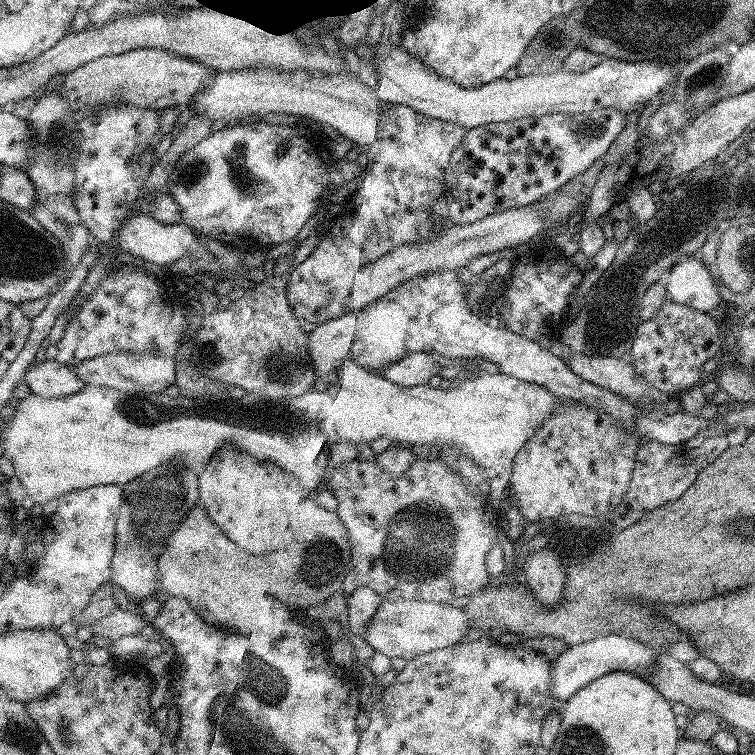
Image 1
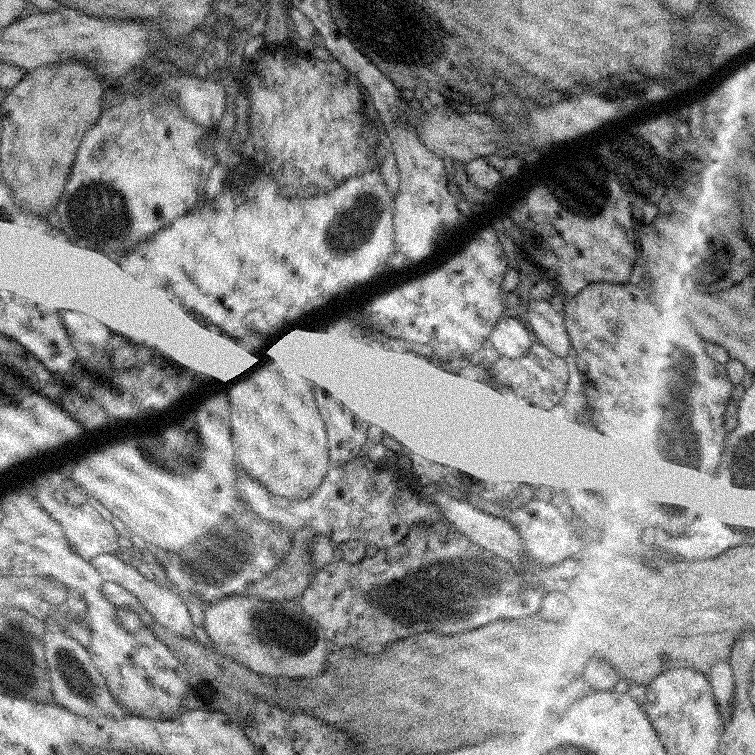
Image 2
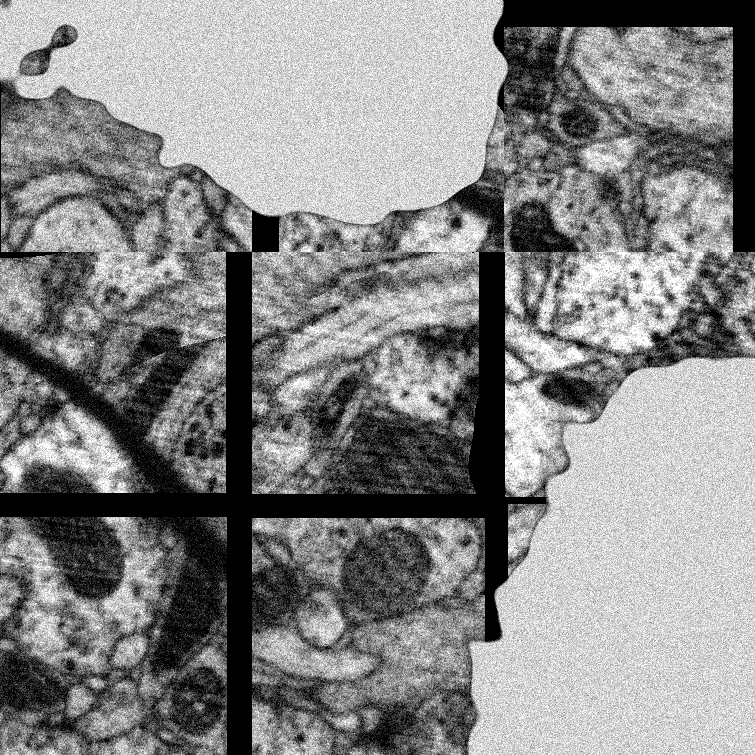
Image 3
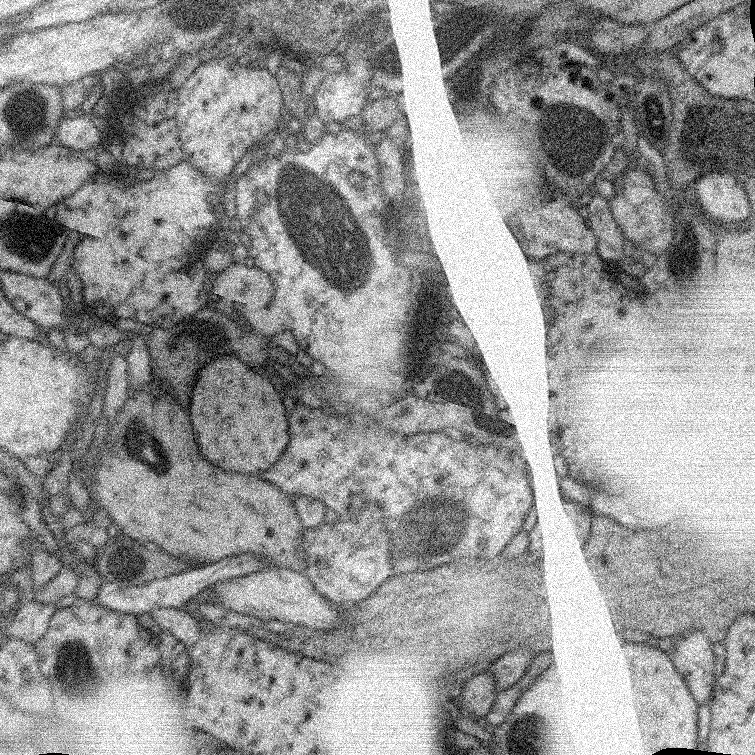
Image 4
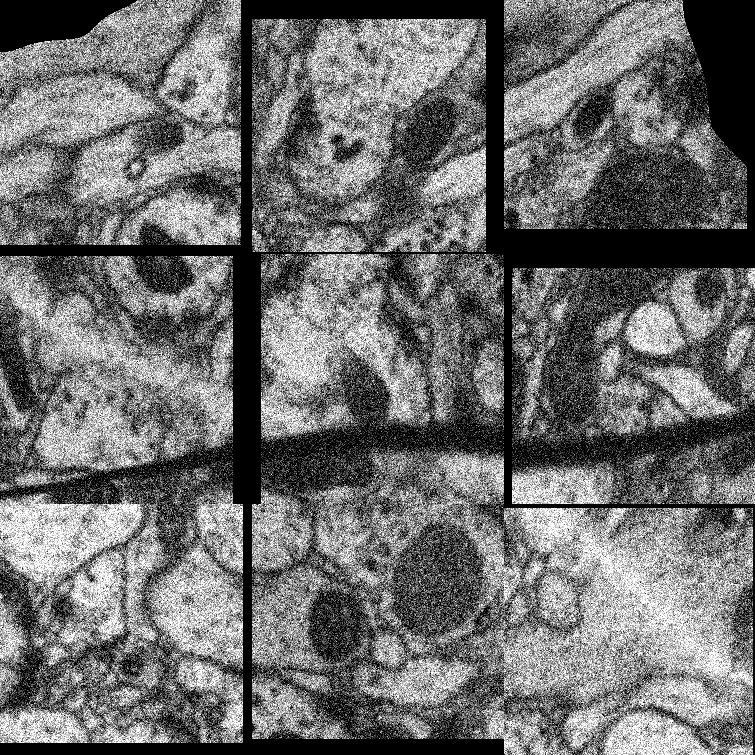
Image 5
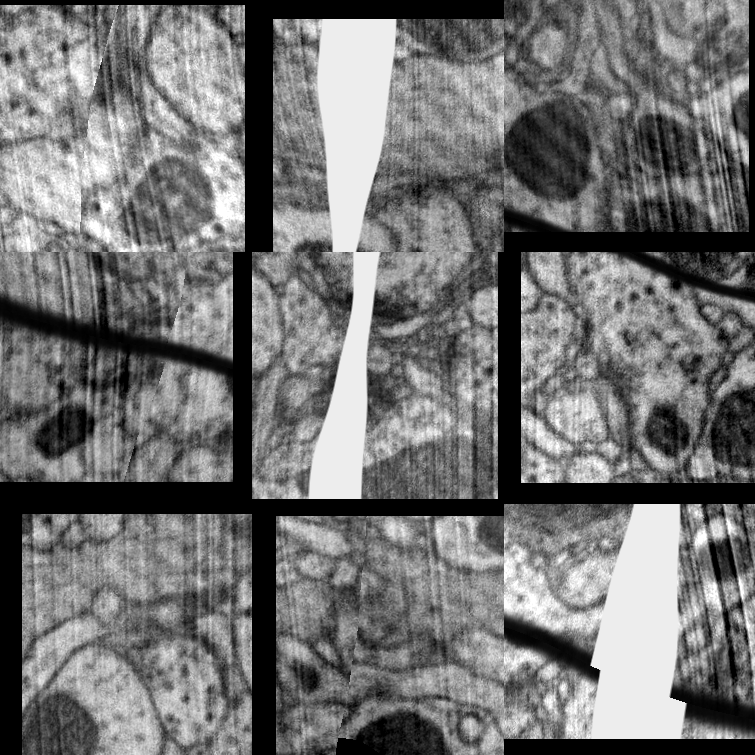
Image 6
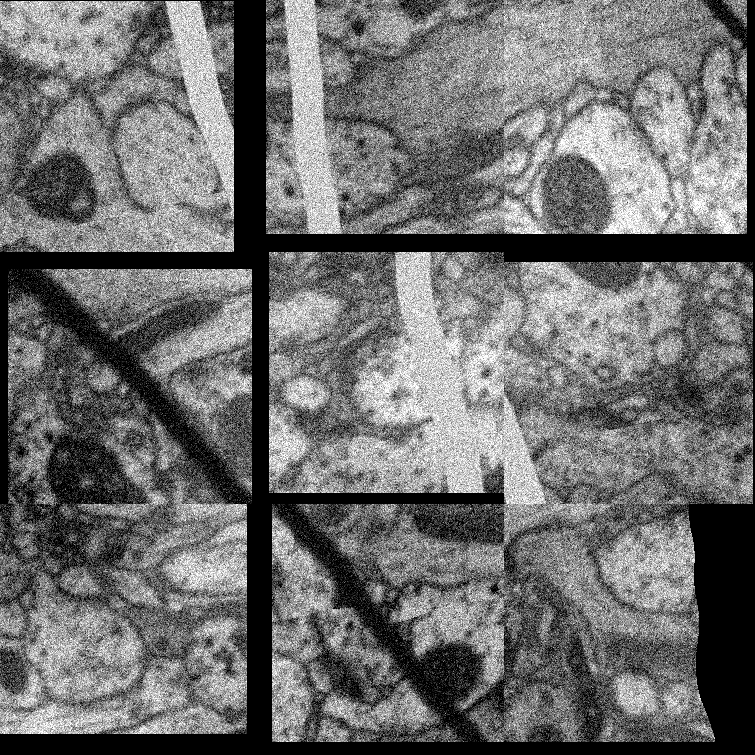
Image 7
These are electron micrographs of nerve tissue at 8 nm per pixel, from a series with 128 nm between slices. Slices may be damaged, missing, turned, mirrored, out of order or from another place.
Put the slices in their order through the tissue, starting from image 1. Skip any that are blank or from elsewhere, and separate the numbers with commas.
1, 5, 3, 4, 7, 2, 6

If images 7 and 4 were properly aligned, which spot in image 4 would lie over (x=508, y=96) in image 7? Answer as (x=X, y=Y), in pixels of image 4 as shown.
(x=469, y=651)

